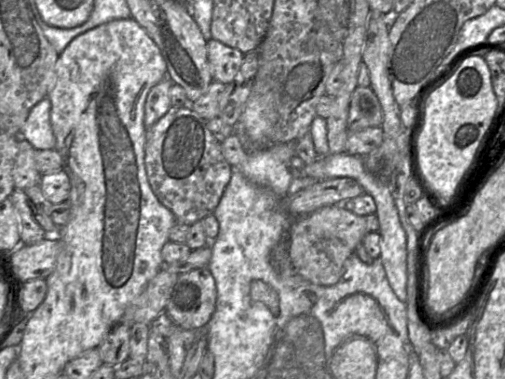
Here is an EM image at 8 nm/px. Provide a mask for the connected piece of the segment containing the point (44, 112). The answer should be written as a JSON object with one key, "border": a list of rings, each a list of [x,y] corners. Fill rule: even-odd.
{"border":[[[48,97],[39,101],[28,113],[19,136],[36,150],[54,149],[56,139],[50,121],[51,103]]]}

